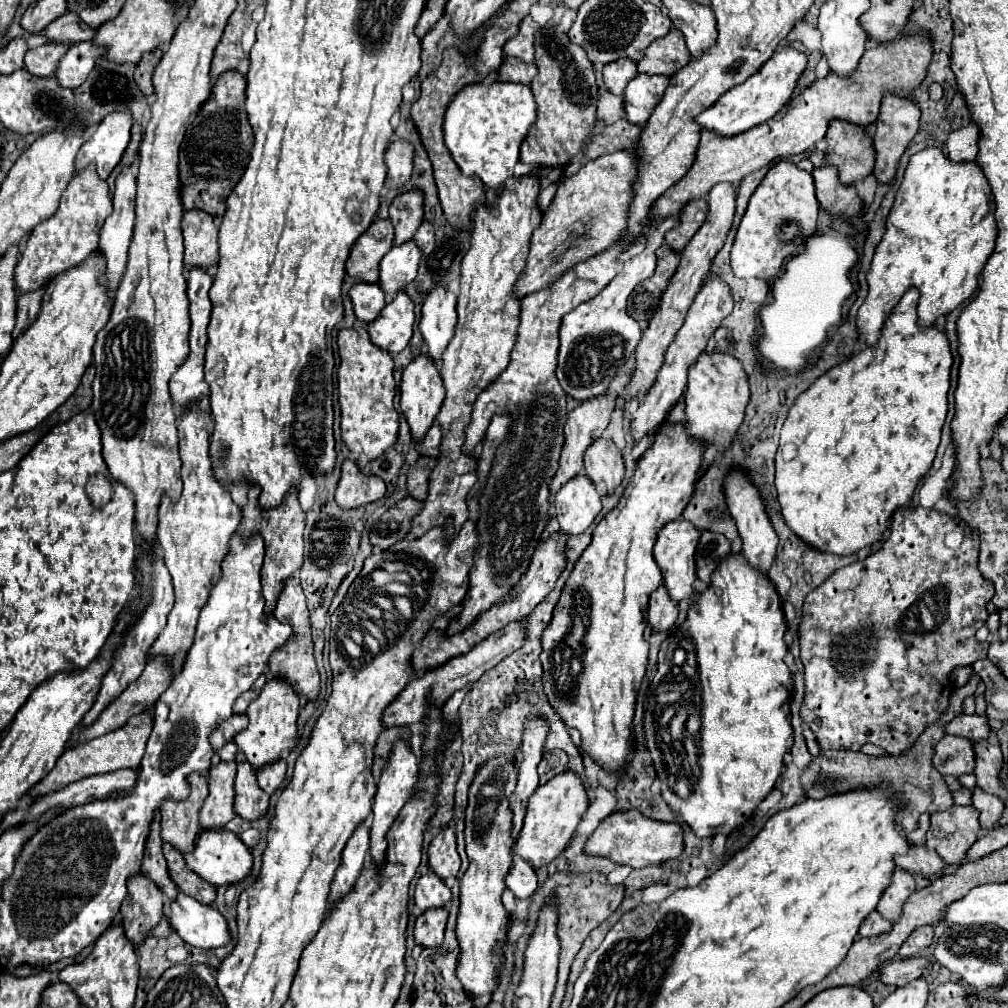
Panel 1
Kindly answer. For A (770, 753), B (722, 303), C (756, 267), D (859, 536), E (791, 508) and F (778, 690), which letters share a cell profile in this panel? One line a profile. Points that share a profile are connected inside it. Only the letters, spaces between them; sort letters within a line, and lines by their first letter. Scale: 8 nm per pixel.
A F
B
C
D E

